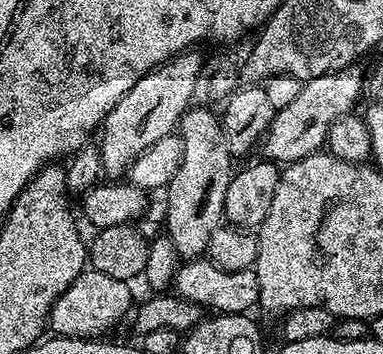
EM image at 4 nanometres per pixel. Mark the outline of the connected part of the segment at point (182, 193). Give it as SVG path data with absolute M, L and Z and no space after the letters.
M190 106L181 117L179 134L183 141L183 161L179 161L179 169L175 169L175 177L171 177L164 192L163 227L178 256L188 261L200 259L208 252L211 233L222 226L227 185L233 177L235 159L229 153L218 112L208 106Z

